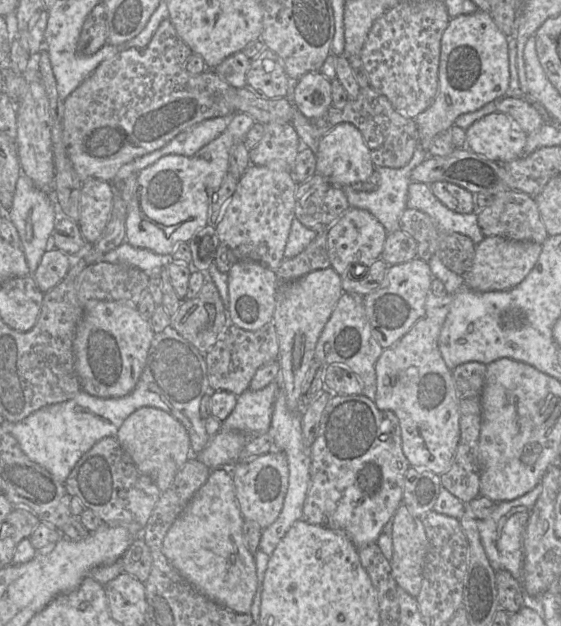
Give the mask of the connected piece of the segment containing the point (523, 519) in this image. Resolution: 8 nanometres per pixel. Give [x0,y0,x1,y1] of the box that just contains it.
[478,483,543,585]

